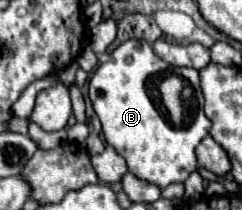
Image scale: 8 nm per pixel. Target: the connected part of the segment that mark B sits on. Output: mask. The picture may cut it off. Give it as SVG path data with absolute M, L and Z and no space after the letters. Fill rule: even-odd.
M132 39L118 45L110 53L110 59L98 65L88 81L90 103L102 123L106 143L126 159L130 173L162 189L170 183L186 181L186 177L196 171L194 149L208 135L212 125L204 113L198 113L188 127L174 127L166 117L160 115L146 85L150 77L168 69L170 65L162 61L146 41Z

